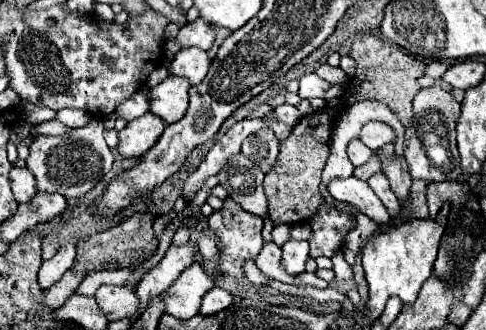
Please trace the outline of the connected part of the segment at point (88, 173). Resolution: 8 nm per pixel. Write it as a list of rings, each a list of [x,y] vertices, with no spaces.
[[[93,118],[87,126],[69,130],[63,136],[37,136],[29,146],[27,168],[37,178],[39,190],[59,192],[63,196],[87,194],[113,164],[113,154],[103,138],[103,122]]]

